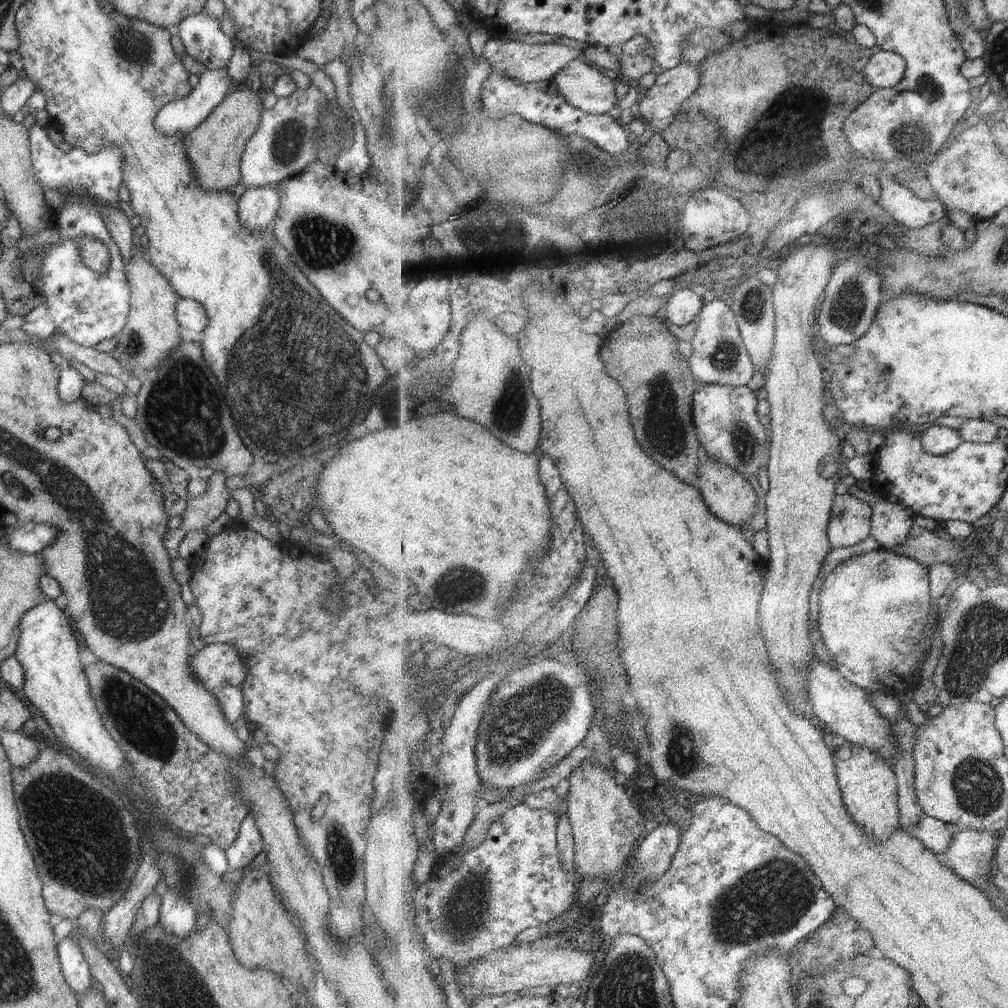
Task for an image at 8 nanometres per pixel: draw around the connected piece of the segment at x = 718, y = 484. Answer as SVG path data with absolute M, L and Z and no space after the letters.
M701 440L696 448L697 456L699 456L699 480L701 480L698 489L703 496L703 502L707 504L707 508L714 516L718 516L729 524L743 526L759 510L757 506L759 494L755 493L753 486L747 481L747 477L719 460L710 458L704 450Z

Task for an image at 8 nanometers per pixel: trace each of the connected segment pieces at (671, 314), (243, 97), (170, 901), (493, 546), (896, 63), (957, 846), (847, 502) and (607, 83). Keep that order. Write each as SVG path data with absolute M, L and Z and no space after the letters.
M692 288L678 290L675 294L672 294L669 300L665 303L665 321L668 323L674 323L678 326L689 326L690 322L698 321L699 316L703 313L702 308L705 304L706 302L702 297Z
M229 91L194 129L182 138L190 168L199 188L207 191L229 191L240 180L240 156L246 140L255 132L263 110L259 92Z
M165 891L158 910L158 923L163 930L178 937L186 937L194 928L196 908L174 891Z
M455 412L417 418L411 420L407 426L399 424L399 426L383 428L379 432L371 432L359 440L349 442L325 464L325 468L321 469L316 492L317 509L324 516L333 536L368 554L376 560L378 567L389 570L393 576L409 576L419 586L421 594L427 594L433 600L435 609L445 610L449 614L469 612L487 618L497 616L497 606L503 604L503 600L513 592L513 586L517 588L515 582L518 582L519 574L523 570L527 572L529 556L551 542L551 510L549 510L549 498L545 494L547 490L541 484L541 476L539 476L539 456L523 454L519 450L505 446L485 426L465 420Z
M895 51L875 53L864 70L867 82L878 90L895 90L906 75L906 60Z
M965 829L954 836L945 856L952 868L983 892L990 889L991 870L998 848L998 834L990 830Z
M848 493L836 495L828 528L833 547L849 548L867 540L872 529L873 511L870 502L861 501Z
M581 60L571 61L553 78L558 91L575 108L588 113L603 114L618 106L615 80Z

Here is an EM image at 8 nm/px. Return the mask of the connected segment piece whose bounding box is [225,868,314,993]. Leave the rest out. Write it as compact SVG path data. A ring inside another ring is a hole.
M264 868L244 870L244 876L234 885L236 891L231 899L232 913L225 929L239 964L250 969L267 969L309 993L314 984L314 971L307 961L307 947L299 935L299 928L277 898Z

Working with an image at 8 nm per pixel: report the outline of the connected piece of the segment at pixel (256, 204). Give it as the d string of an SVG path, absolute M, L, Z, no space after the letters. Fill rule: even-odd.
M275 185L246 188L238 197L237 216L241 225L249 232L258 233L269 224L279 208L279 197Z

